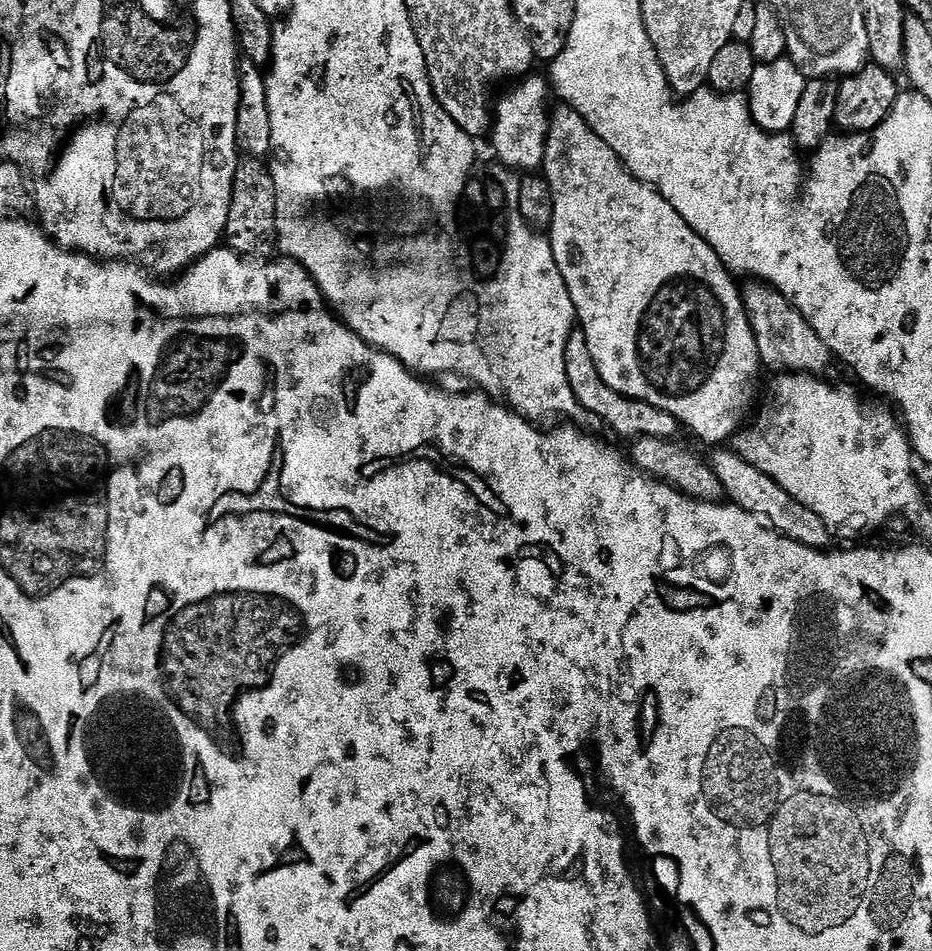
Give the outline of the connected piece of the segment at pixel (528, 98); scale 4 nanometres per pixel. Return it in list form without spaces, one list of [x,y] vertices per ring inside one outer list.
[[[529,74],[494,104],[494,119],[490,129],[490,141],[496,156],[508,168],[517,168],[520,174],[532,174],[544,163],[546,138],[548,137],[549,113],[544,113],[544,103],[550,96],[550,84],[537,74]]]

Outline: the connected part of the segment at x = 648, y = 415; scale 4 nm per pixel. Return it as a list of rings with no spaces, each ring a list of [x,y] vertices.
[[[573,330],[566,342],[566,378],[570,378],[570,390],[574,390],[574,398],[578,398],[584,409],[592,413],[597,421],[605,420],[620,436],[628,436],[627,438],[653,436],[670,440],[677,435],[676,431],[681,431],[682,425],[670,414],[659,412],[646,402],[632,400],[628,396],[610,390],[610,386],[602,382],[598,366],[594,366],[594,358],[590,358],[590,346],[586,346],[586,334],[579,330]]]

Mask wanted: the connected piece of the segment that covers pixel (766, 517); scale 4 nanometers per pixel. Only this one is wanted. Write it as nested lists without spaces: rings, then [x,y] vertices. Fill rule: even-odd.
[[[724,450],[713,451],[716,453],[710,456],[710,463],[714,474],[718,474],[718,478],[724,484],[725,497],[737,508],[746,510],[752,516],[760,517],[776,531],[783,532],[791,540],[797,540],[799,544],[824,550],[831,545],[828,543],[833,543],[832,531],[826,526],[826,522],[822,522],[822,518],[818,518],[818,514],[814,514],[814,510],[806,510],[806,506],[802,506],[802,502],[790,498],[790,494],[786,494],[786,490],[782,490],[782,486],[778,486],[778,482],[774,482],[774,478],[770,478],[766,474],[762,474],[762,470],[750,466],[750,462],[746,462],[736,452],[720,451]]]

